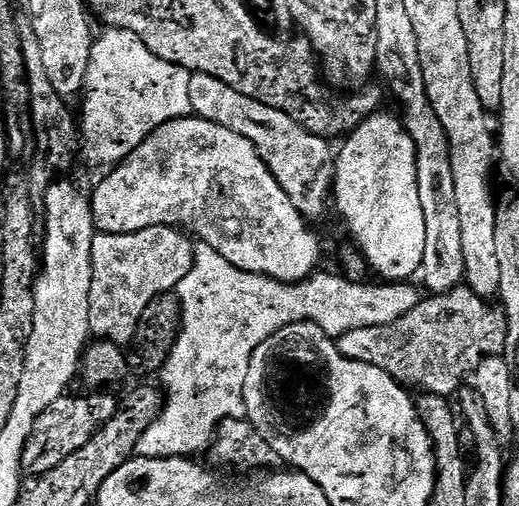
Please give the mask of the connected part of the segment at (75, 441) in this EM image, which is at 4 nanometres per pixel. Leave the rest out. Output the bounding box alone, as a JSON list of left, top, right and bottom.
[22,393,118,475]

